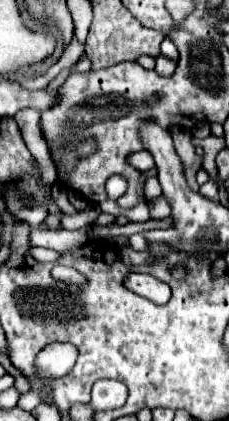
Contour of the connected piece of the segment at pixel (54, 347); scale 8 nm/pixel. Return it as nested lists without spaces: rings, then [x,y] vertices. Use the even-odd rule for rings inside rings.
[[[53,342],[37,354],[37,368],[45,376],[63,376],[73,368],[77,360],[77,348],[65,342]]]

